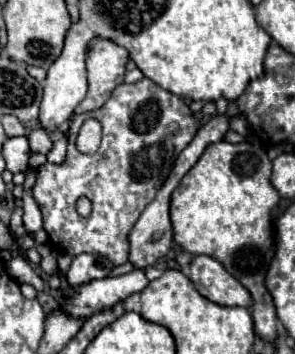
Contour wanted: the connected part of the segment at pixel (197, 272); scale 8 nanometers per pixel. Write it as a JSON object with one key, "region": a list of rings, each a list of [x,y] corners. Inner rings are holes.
{"region":[[[194,255],[190,261],[190,281],[198,293],[218,305],[250,305],[250,293],[236,281],[216,259],[208,255]]]}

